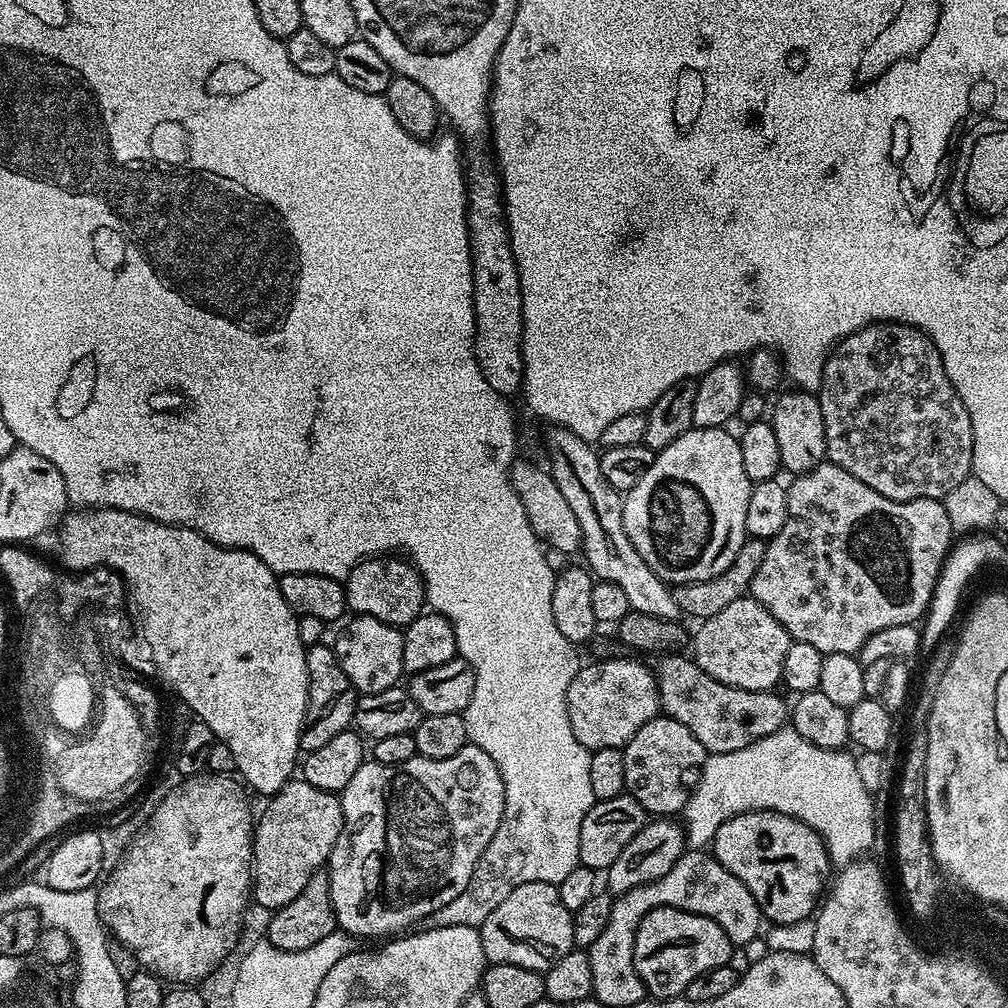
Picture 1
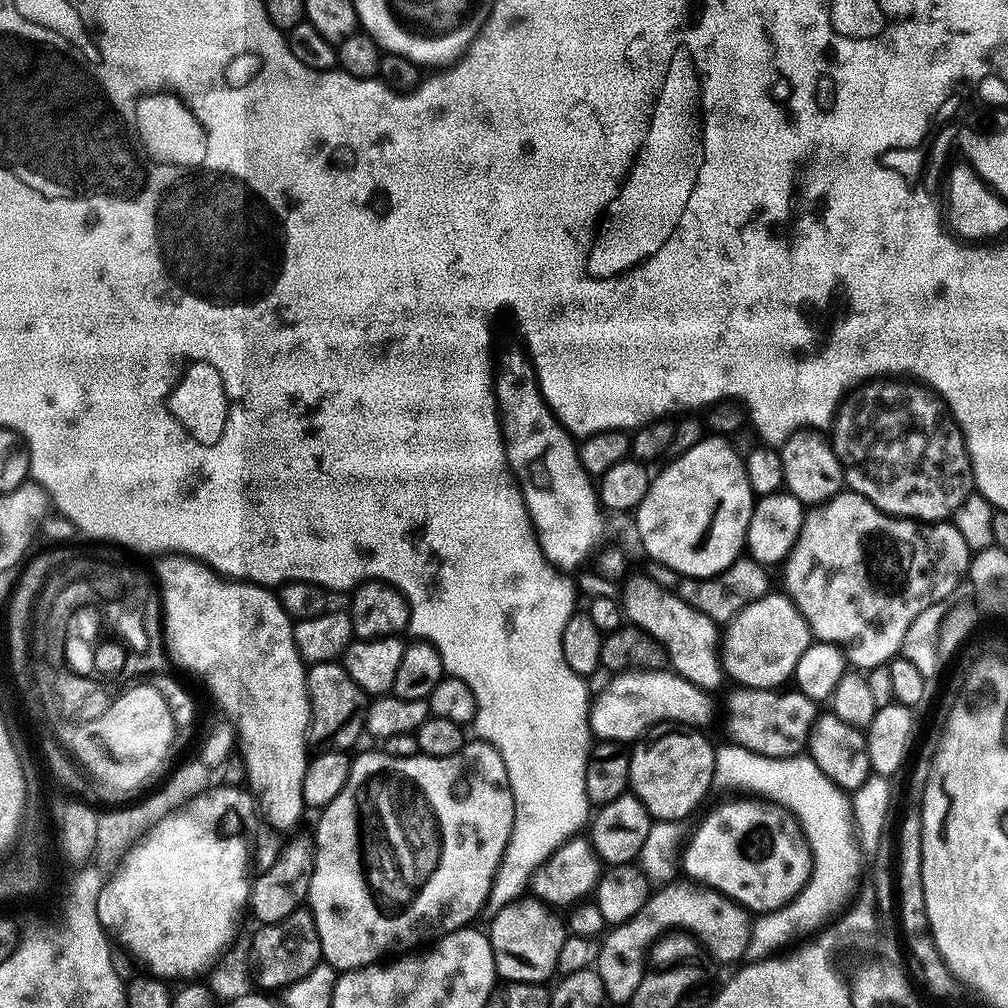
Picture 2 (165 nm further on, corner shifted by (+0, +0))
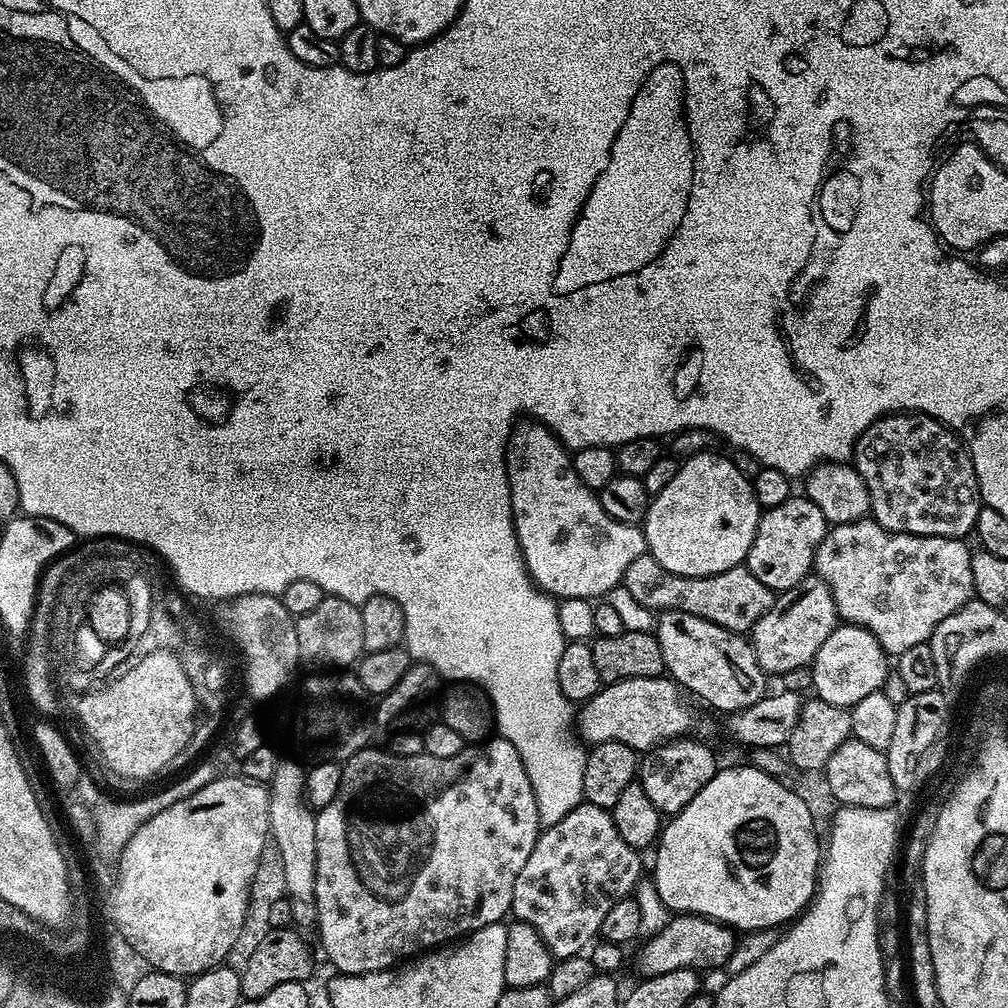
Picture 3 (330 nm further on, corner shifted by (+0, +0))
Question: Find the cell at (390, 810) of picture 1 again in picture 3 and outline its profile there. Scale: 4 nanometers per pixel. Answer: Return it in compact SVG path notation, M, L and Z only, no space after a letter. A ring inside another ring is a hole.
M489 738L479 746L465 747L464 752L454 754L454 758L430 758L425 755L402 758L387 750L375 752L374 748L369 746L362 752L355 752L348 759L343 765L342 782L338 786L334 802L315 813L318 933L320 932L320 942L329 962L336 967L337 973L346 976L383 972L409 958L419 957L429 950L459 941L472 932L482 930L482 926L501 923L512 907L514 882L518 882L518 874L522 874L522 866L526 866L526 858L530 858L530 850L534 850L536 839L542 831L538 802L526 774L526 766L522 766L522 758L509 740Z

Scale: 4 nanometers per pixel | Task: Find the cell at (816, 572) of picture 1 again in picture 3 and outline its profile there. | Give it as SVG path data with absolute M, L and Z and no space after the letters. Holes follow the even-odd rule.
M871 518L856 520L853 524L833 524L829 527L826 538L816 551L814 572L819 579L826 582L826 586L834 598L837 617L843 623L854 624L859 628L870 630L878 638L878 642L884 647L885 652L899 654L910 650L910 646L928 643L928 639L934 634L938 622L942 622L942 618L950 618L950 614L954 614L963 604L967 604L969 600L973 599L976 590L974 586L974 570L972 569L974 552L973 549L968 549L964 543L963 539L955 540L954 538L938 538L937 536L911 536L905 532L888 532Z

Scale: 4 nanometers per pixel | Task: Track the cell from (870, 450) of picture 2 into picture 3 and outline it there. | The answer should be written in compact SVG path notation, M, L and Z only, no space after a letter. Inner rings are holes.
M893 414L875 420L858 438L854 467L868 487L871 519L886 531L959 540L975 529L982 501L972 458L960 437L933 416Z

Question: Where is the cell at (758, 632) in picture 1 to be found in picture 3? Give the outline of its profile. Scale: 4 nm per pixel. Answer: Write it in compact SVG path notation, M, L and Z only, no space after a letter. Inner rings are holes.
M809 578L803 584L794 586L789 592L781 592L772 601L772 608L758 620L750 633L750 643L754 654L758 658L758 666L766 674L779 674L786 670L807 668L818 654L818 646L830 638L830 634L838 627L838 617L834 598L826 586L826 582L819 578Z

